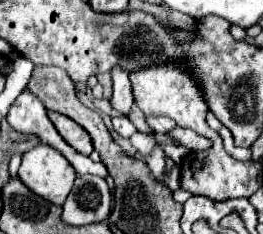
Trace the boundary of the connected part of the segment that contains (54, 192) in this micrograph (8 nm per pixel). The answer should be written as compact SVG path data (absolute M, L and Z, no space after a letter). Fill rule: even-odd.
M37 145L23 155L17 175L31 191L43 195L43 199L63 205L77 173L59 151L49 145Z

